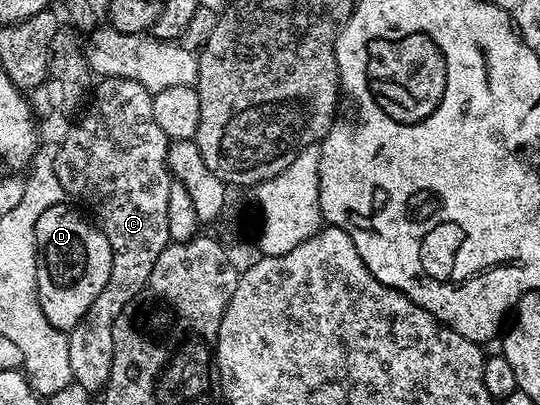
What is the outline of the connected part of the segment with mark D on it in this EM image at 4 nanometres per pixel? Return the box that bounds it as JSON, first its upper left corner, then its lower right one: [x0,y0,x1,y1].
[36,203,112,331]

